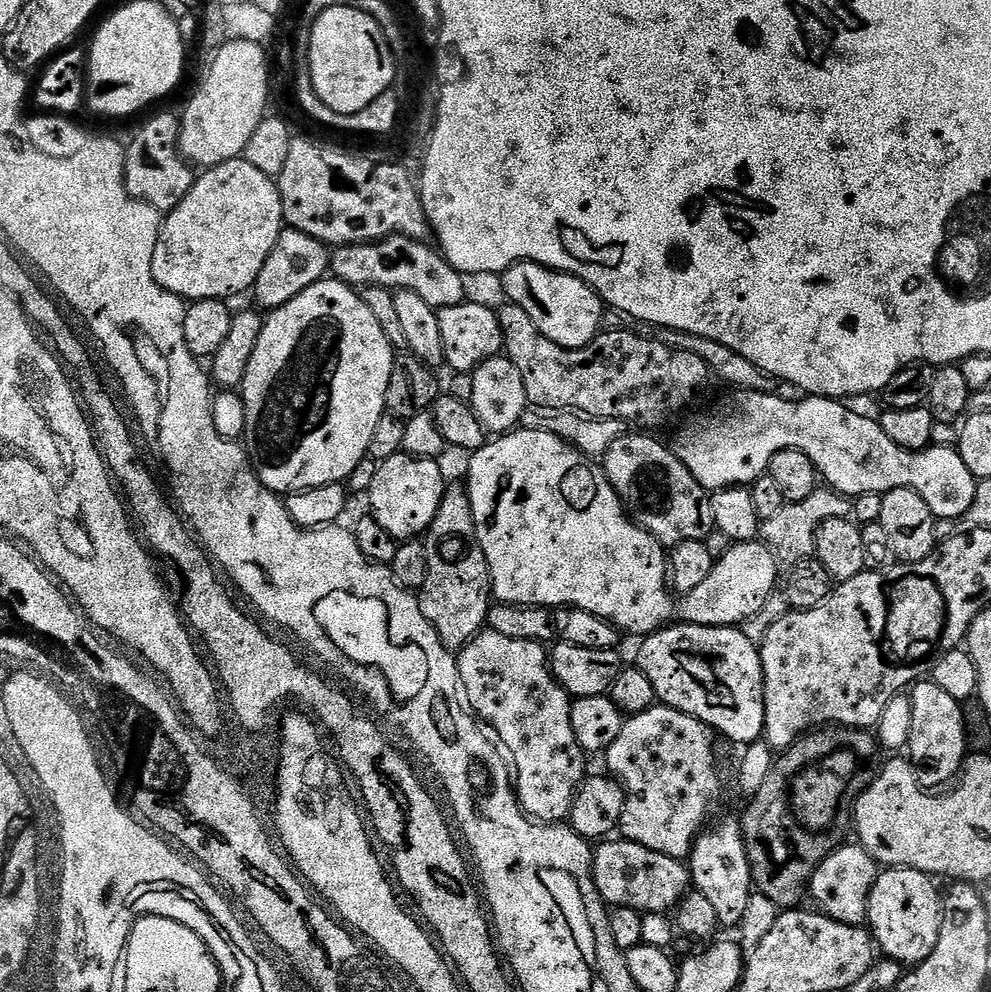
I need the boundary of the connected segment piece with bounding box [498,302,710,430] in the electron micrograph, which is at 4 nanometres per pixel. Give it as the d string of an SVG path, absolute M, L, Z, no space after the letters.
M504 302L501 308L498 308L498 317L500 320L500 330L504 335L503 355L507 356L508 361L518 370L518 374L522 376L522 386L528 395L529 405L537 404L540 410L567 410L570 412L578 412L581 416L591 416L594 420L622 420L629 425L641 424L641 429L656 430L659 424L667 422L671 416L676 416L692 399L696 396L696 391L704 384L704 379L709 379L710 373L706 362L702 362L702 358L698 358L698 354L690 354L689 352L679 352L677 348L667 348L662 342L658 342L655 338L648 340L644 336L635 336L632 332L607 332L601 331L596 339L591 340L584 348L563 348L554 342L550 342L550 338L546 338L534 326L534 322L530 318L530 314L526 314L526 310L522 310L522 306L511 302Z

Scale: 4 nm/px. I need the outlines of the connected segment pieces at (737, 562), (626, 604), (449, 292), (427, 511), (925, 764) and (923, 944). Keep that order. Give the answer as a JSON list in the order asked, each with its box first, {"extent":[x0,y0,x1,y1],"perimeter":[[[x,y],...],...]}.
[{"extent":[681,541,776,627],"perimeter":[[[737,541],[733,543],[724,556],[715,561],[715,566],[706,576],[706,579],[698,584],[697,588],[685,595],[682,604],[681,619],[685,623],[694,625],[710,625],[717,627],[735,627],[742,624],[742,620],[754,617],[766,604],[768,596],[774,586],[776,576],[776,563],[772,552],[765,547],[763,541]]]},{"extent":[466,427,674,638],"perimeter":[[[521,427],[493,440],[476,450],[472,475],[466,478],[475,538],[483,541],[491,595],[501,605],[545,610],[571,606],[605,620],[621,633],[633,632],[636,638],[665,627],[673,619],[674,598],[665,583],[665,549],[629,519],[623,507],[600,504],[596,476],[584,453],[541,428]]]},{"extent":[330,236,465,307],"perimeter":[[[389,236],[373,243],[348,244],[337,247],[330,258],[330,272],[344,284],[371,286],[373,289],[395,290],[405,288],[405,293],[431,305],[436,292],[441,296],[443,307],[465,303],[465,277],[448,266],[448,261],[435,247],[427,248],[427,243],[412,240],[408,236]]]},{"extent":[368,454,446,542],"perimeter":[[[395,454],[388,460],[379,461],[375,465],[376,473],[372,476],[372,481],[368,484],[368,504],[372,507],[372,516],[376,519],[375,527],[385,531],[392,540],[401,542],[408,540],[411,536],[417,538],[423,537],[436,512],[443,502],[446,489],[444,482],[444,472],[436,465],[435,459],[424,459],[420,456],[411,456],[407,454]]]},{"extent":[906,682,969,790],"perimeter":[[[931,682],[911,685],[910,699],[912,717],[906,756],[916,767],[916,783],[925,790],[936,790],[957,777],[969,751],[964,737],[964,712],[960,709],[963,707],[961,701],[950,698],[946,690]]]},{"extent":[866,866,942,966],"perimeter":[[[888,866],[877,875],[868,894],[866,928],[875,947],[879,951],[881,948],[889,961],[902,958],[904,966],[904,958],[916,958],[916,965],[920,965],[934,950],[941,928],[942,900],[936,897],[932,884],[935,884],[933,877],[913,868]]]}]

